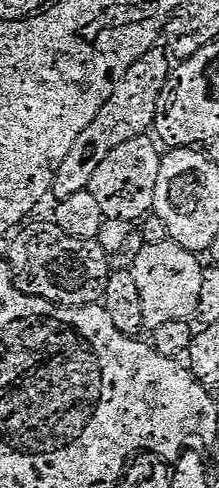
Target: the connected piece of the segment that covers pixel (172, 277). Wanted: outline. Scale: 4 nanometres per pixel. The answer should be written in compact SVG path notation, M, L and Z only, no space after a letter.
M167 239L164 243L142 245L138 249L132 268L136 287L144 306L144 323L151 330L160 327L160 323L190 321L200 301L200 287L203 262L199 254L189 253L184 247Z

